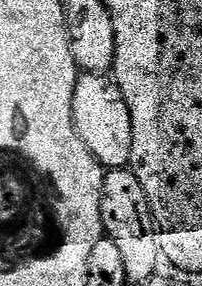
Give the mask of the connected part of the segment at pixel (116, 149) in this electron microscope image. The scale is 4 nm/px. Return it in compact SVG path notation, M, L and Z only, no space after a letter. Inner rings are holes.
M85 73L78 76L73 88L73 126L83 139L83 147L95 155L95 159L105 168L124 169L131 159L131 111L118 91L116 84L108 76L100 73Z

